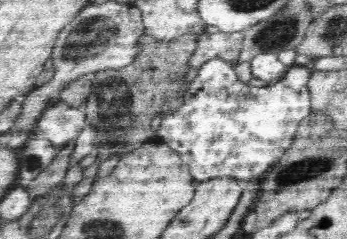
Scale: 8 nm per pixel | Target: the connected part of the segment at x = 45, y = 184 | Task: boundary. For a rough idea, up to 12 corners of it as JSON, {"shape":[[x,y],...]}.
{"shape":[[75,141],[30,183],[32,199],[54,191],[70,167]]}

